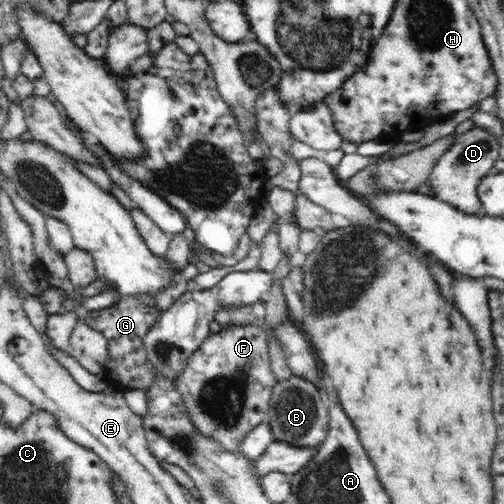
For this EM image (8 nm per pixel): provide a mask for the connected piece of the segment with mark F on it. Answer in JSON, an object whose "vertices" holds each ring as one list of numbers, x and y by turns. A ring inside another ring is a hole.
{"vertices":[[254,325,222,326,217,334,204,339,202,346,188,358,186,368,177,378,177,388,183,397,186,411,196,425,198,433,214,439,222,449,238,452,242,439,257,424,268,420,271,395,278,380,271,370,269,358,269,338,267,334]]}

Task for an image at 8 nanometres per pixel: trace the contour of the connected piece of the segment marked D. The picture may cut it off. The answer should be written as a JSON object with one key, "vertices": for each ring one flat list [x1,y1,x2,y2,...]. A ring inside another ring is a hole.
{"vertices":[[474,128,459,134,453,140,450,148,436,160,434,168,426,185,431,187,434,197,454,205,462,213,469,215,484,215,485,211,477,195,477,186,482,177,494,173,495,162,500,159,498,155,498,140,490,131]]}

